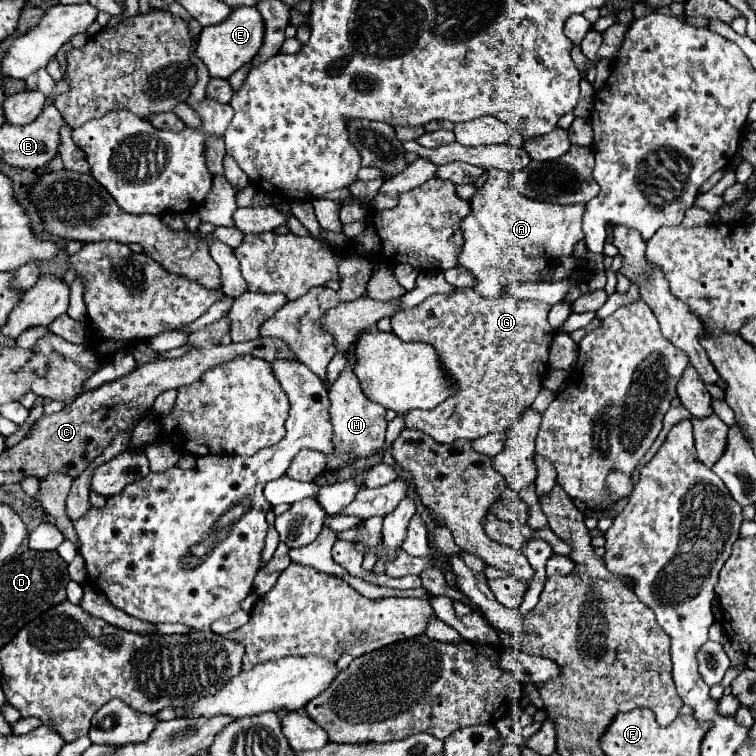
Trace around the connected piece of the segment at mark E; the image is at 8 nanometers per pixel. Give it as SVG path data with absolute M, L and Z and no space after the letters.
M230 8L230 16L222 24L202 28L198 34L196 56L206 64L212 78L230 78L232 72L258 54L264 40L264 30L262 14L256 8Z

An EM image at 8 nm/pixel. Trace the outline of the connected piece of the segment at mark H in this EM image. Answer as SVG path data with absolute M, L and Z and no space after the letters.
M348 364L342 374L336 378L336 382L330 386L328 392L330 398L330 422L334 426L334 454L328 456L326 468L344 468L354 464L362 458L372 458L382 452L384 448L384 432L386 432L386 408L374 404L366 398L366 394L360 388L358 378L352 372L352 366Z

